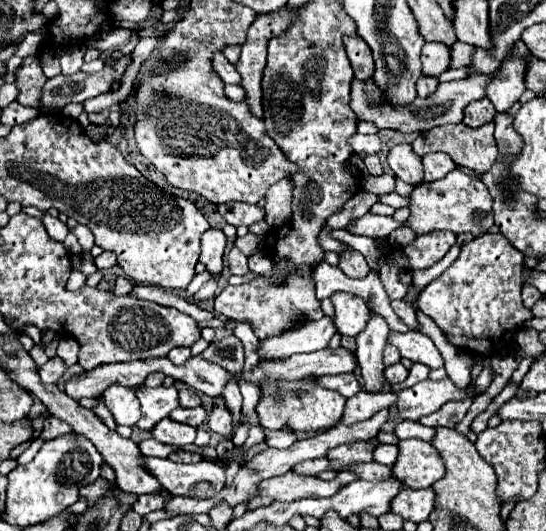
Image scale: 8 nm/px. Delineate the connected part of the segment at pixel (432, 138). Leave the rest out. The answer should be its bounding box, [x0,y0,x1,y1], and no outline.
[413,123,498,173]

